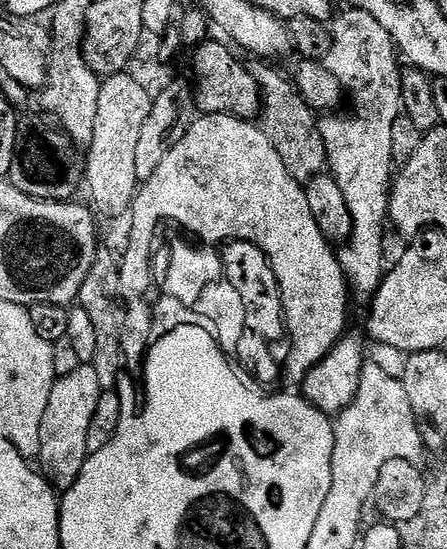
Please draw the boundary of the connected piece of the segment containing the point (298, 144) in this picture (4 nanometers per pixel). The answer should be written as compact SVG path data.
M258 59L251 62L248 65L250 74L254 76L258 90L262 93L260 128L268 135L272 147L276 147L276 155L280 155L284 167L288 167L288 175L300 183L323 176L327 168L326 148L316 124L315 112L299 97L291 82L289 85L276 70L266 66L269 64Z

